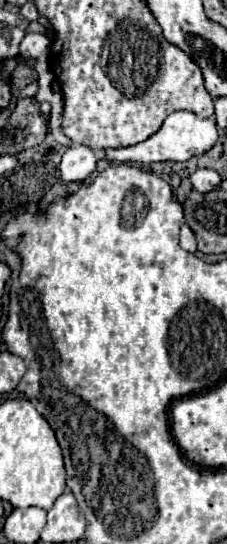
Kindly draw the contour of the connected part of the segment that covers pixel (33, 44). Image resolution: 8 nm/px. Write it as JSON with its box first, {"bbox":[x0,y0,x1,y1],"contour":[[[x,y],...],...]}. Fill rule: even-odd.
{"bbox":[20,32,48,60],"contour":[[[30,32],[24,36],[22,44],[20,44],[20,54],[22,56],[32,56],[36,60],[48,60],[48,38],[44,34],[36,34],[36,32]]]}

